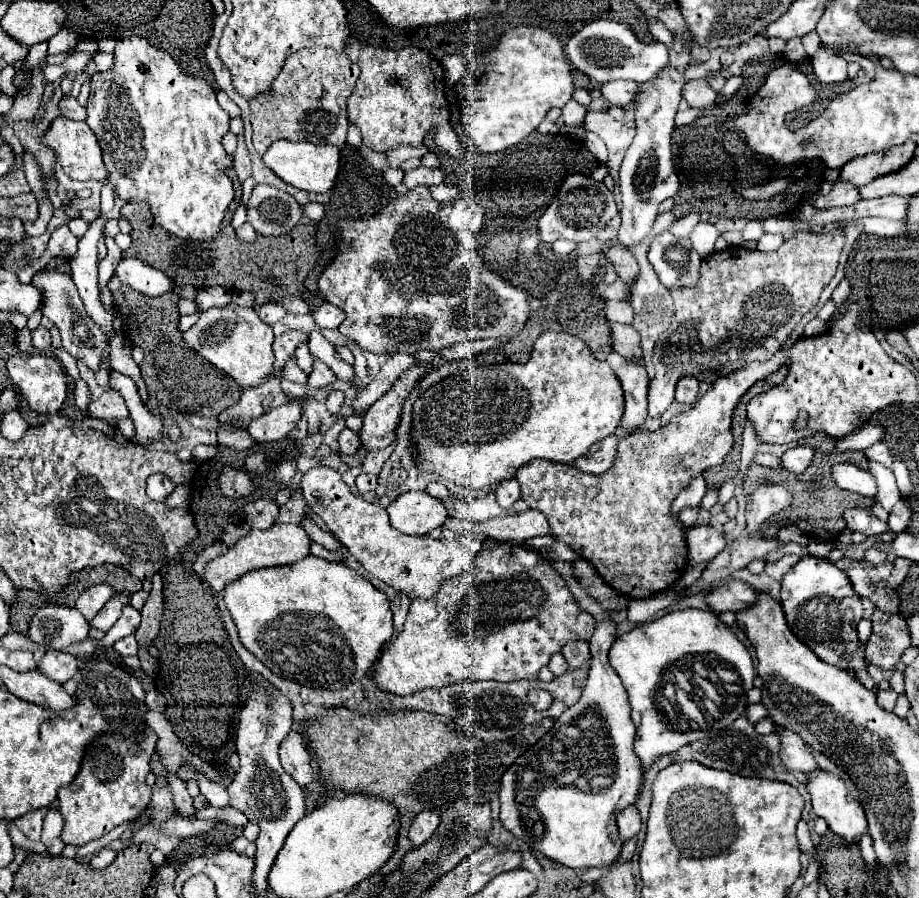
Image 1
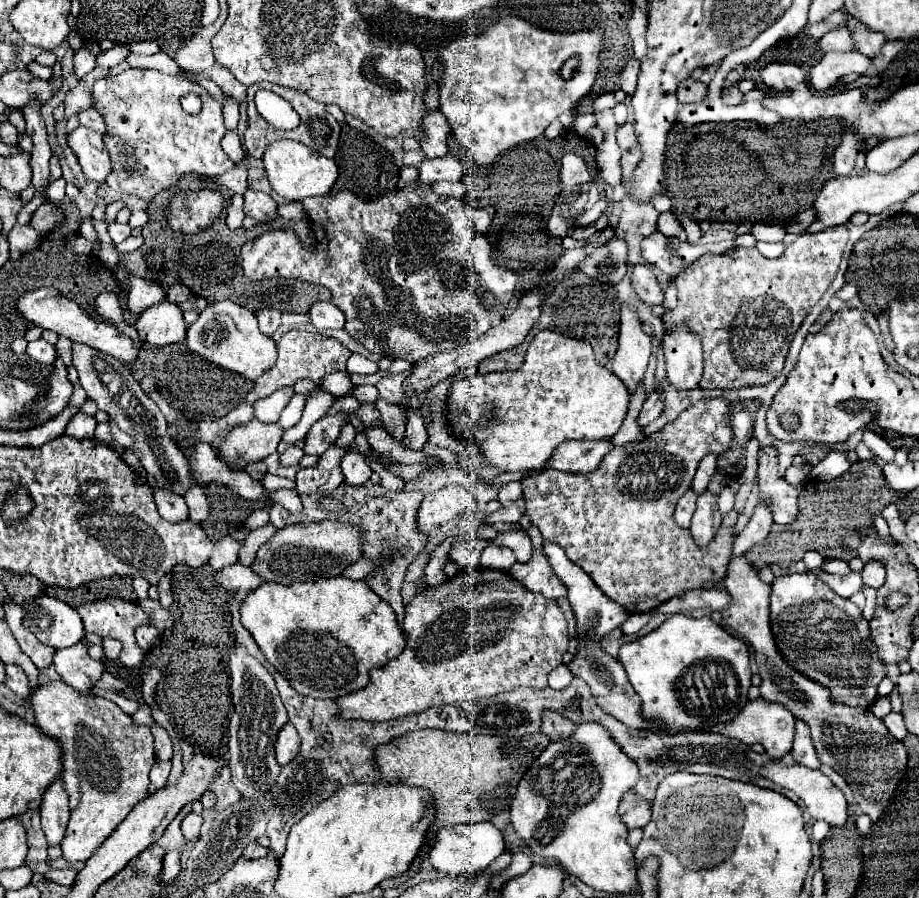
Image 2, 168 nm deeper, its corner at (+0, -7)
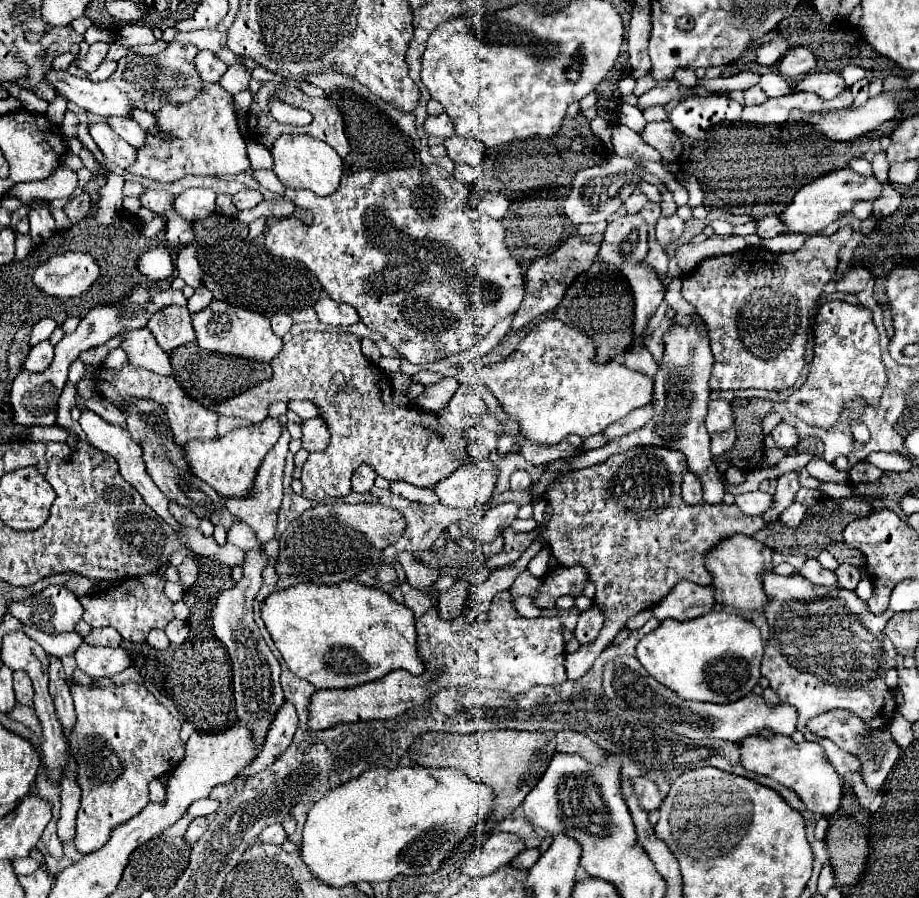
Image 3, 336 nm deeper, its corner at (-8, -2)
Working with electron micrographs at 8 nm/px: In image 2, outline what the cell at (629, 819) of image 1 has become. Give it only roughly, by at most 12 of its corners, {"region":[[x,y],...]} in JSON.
{"region":[[626,791],[620,817],[628,829],[646,827],[652,819],[650,803]]}

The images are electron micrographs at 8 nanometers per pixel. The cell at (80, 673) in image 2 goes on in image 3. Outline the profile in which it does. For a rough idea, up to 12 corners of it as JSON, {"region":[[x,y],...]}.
{"region":[[82,644],[76,666],[92,678],[110,678],[130,666],[122,648]]}

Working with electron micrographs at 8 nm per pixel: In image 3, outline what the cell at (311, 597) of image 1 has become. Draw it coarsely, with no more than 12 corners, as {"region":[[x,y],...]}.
{"region":[[354,580],[272,592],[260,614],[318,690],[424,672],[416,620]]}

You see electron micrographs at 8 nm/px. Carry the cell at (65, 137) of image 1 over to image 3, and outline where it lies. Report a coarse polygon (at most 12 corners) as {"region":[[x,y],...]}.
{"region":[[106,122],[90,124],[90,136],[108,164],[126,168],[134,146],[118,138]]}

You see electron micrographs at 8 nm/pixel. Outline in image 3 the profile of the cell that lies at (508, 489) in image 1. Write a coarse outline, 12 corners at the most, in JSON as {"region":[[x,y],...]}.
{"region":[[516,470],[510,476],[510,490],[528,490],[532,486],[526,470]]}

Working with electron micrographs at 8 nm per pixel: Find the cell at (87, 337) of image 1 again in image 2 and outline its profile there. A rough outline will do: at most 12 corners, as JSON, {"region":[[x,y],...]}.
{"region":[[72,343],[86,395],[158,489],[184,497],[190,463],[112,355]]}

